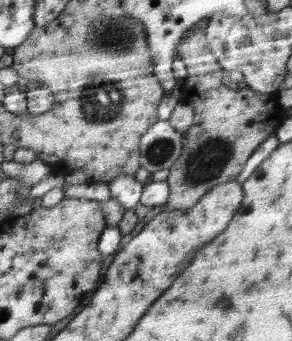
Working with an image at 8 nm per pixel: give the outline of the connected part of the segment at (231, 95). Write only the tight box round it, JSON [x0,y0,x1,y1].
[166,30,274,210]

